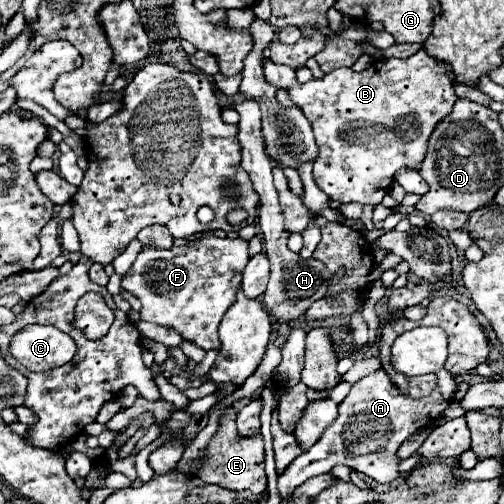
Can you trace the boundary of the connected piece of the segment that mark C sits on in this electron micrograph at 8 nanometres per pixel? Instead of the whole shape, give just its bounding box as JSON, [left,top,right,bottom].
[11,326,76,372]

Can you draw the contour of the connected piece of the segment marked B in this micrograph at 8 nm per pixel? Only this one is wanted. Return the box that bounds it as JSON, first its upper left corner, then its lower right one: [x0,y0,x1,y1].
[263,48,457,206]

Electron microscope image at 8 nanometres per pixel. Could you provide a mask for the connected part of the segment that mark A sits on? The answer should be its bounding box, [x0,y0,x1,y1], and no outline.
[279,370,457,498]

